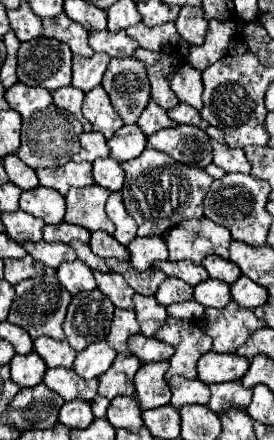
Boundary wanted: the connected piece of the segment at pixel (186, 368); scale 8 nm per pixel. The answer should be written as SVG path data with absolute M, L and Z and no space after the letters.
M166 318L166 324L154 334L160 342L166 342L174 346L174 356L170 358L170 368L164 376L164 380L170 380L172 376L182 376L182 378L196 378L196 362L200 360L202 354L212 350L212 340L208 334L202 332L196 324L180 318Z

